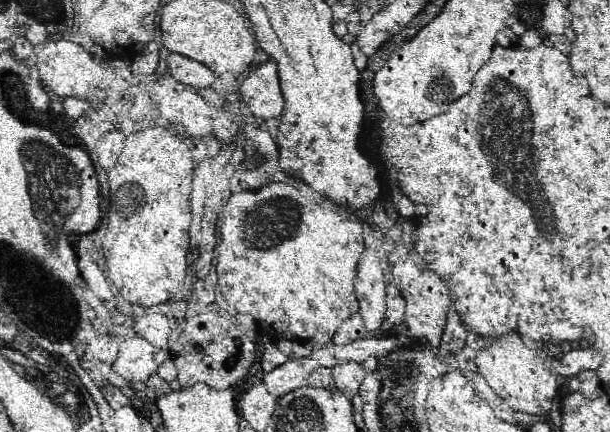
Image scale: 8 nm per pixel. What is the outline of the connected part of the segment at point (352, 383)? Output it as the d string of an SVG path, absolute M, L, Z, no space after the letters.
M339 363L333 367L333 385L341 391L357 391L367 373L361 363Z

